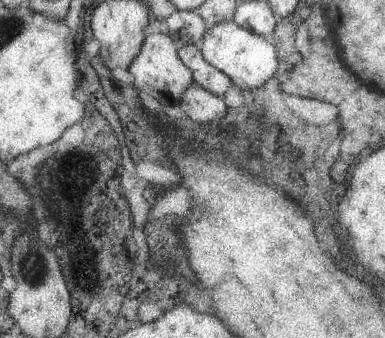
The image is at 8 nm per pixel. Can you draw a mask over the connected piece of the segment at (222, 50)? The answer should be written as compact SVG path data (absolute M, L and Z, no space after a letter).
M232 20L206 28L197 47L207 64L223 72L245 94L250 94L253 88L263 89L263 84L281 67L278 52L268 38L237 26Z

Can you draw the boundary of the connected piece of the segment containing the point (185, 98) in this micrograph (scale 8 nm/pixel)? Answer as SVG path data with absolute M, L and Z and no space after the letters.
M195 82L181 94L178 105L183 114L197 124L221 120L224 117L225 104L222 97L207 92Z

